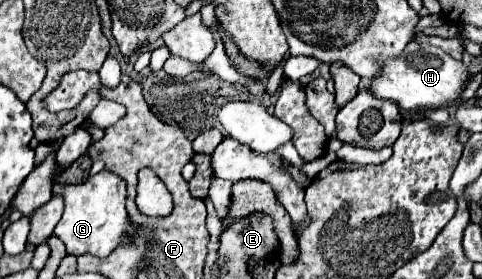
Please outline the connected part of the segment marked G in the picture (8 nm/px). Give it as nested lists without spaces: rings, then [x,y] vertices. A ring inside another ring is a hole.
[[[102,170],[98,178],[88,178],[80,186],[56,184],[54,194],[64,196],[64,214],[56,224],[54,234],[64,242],[68,254],[92,254],[106,258],[112,250],[128,242],[128,238],[136,242],[136,238],[142,234],[142,228],[134,226],[126,212],[126,182],[109,170]]]

